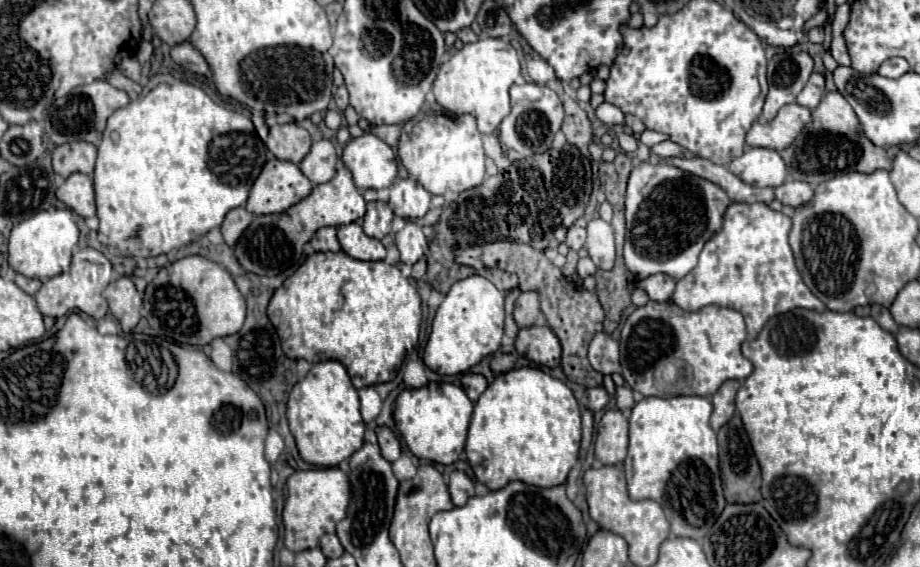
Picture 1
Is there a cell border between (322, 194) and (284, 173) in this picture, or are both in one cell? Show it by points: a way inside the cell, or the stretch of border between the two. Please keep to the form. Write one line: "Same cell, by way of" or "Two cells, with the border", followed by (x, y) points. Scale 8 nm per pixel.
Two cells, with the border (254, 216), (285, 212), (294, 204), (298, 204), (300, 200), (310, 196), (314, 185)

